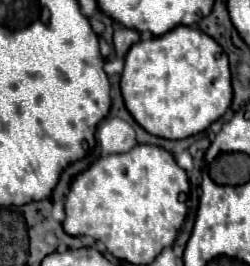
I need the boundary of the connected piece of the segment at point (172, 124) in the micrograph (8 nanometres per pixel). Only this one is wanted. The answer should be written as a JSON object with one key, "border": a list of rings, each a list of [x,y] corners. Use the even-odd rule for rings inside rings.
{"border":[[[177,26],[163,36],[139,40],[131,46],[121,74],[121,92],[127,110],[149,134],[181,140],[207,130],[233,100],[229,58],[205,32]]]}

